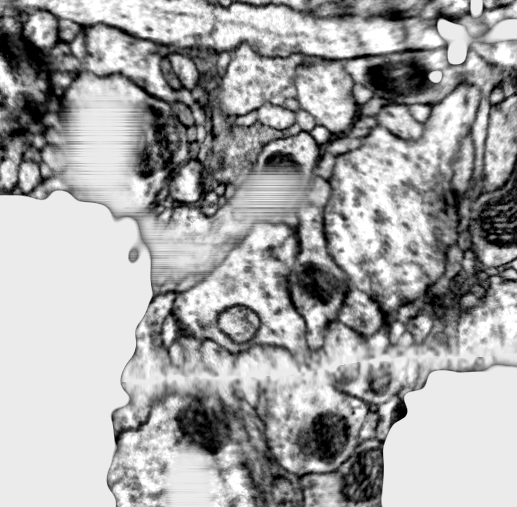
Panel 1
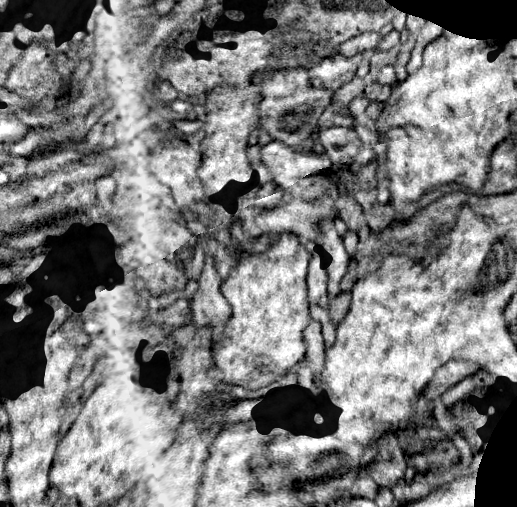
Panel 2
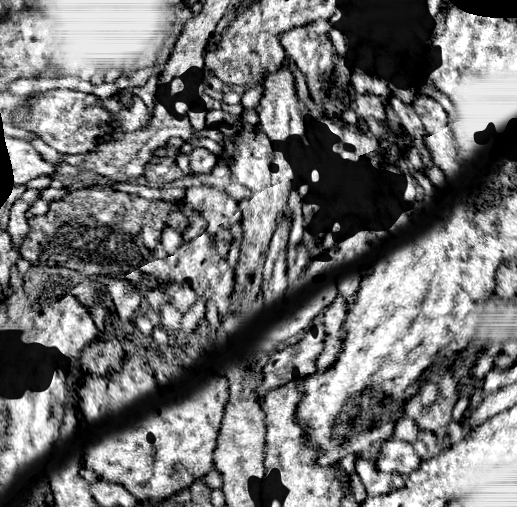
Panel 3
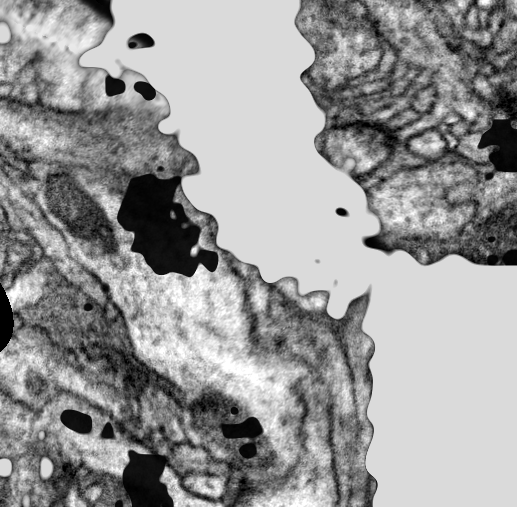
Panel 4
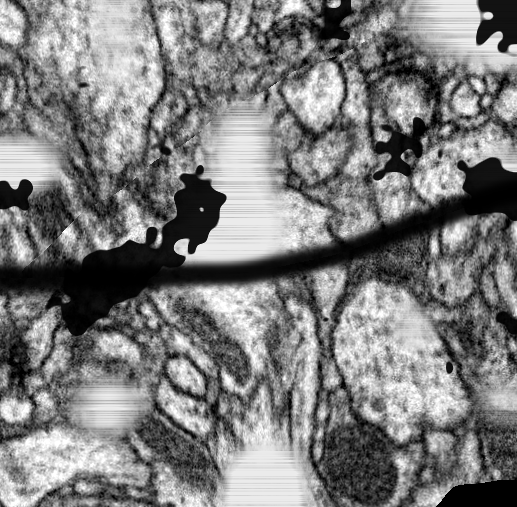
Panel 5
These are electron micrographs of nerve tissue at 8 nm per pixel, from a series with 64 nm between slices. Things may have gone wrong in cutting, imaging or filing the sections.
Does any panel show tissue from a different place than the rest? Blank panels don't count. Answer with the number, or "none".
1

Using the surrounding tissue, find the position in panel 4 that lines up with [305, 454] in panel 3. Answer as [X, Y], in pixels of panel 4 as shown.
[288, 459]

